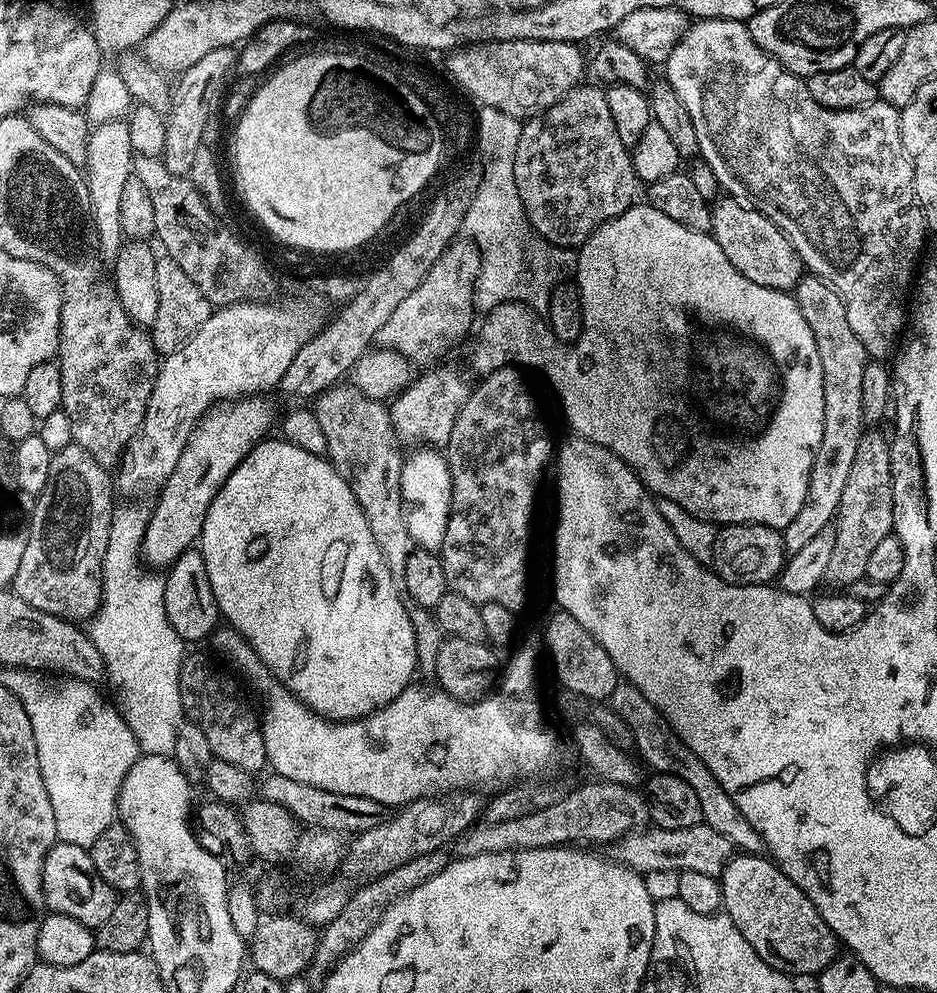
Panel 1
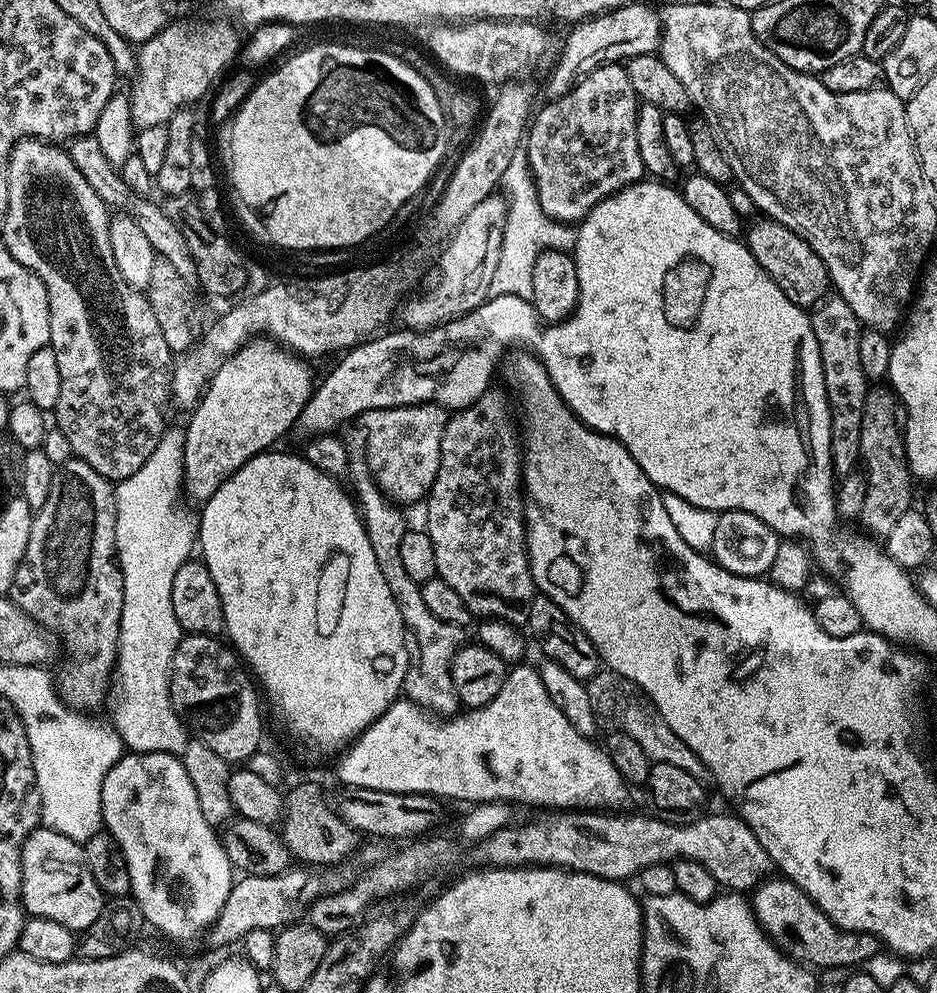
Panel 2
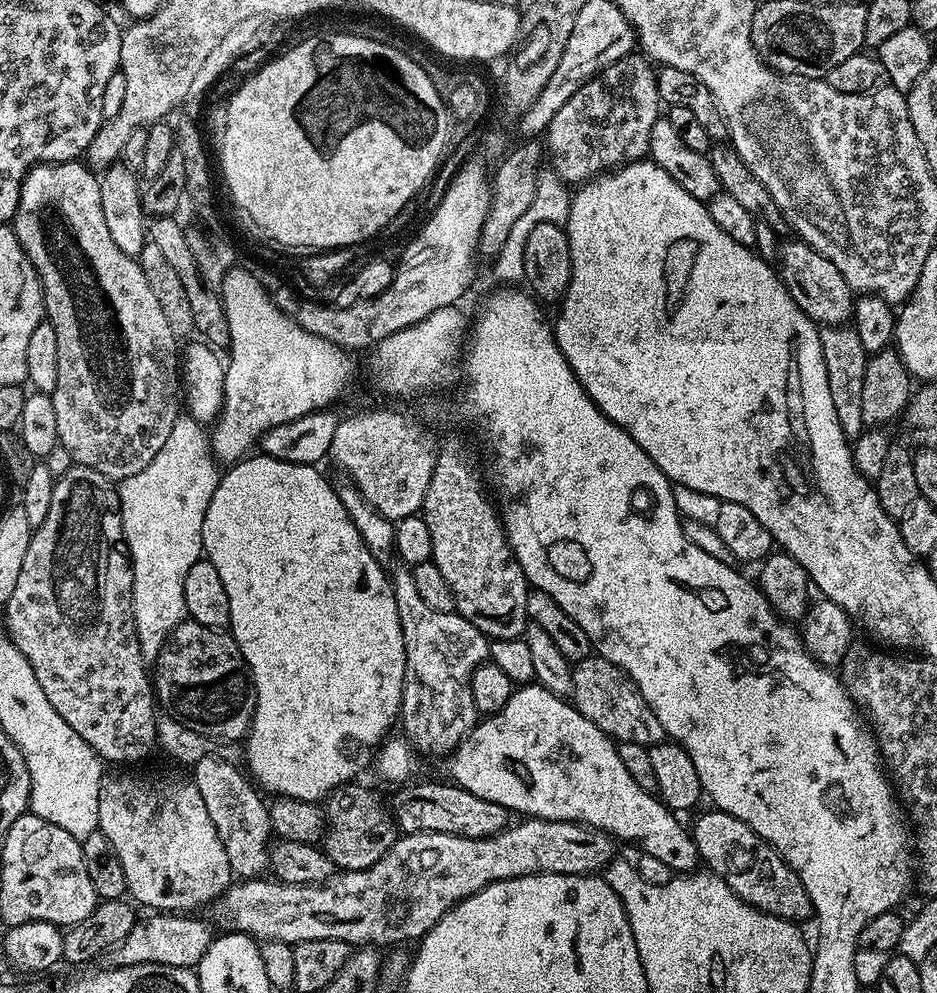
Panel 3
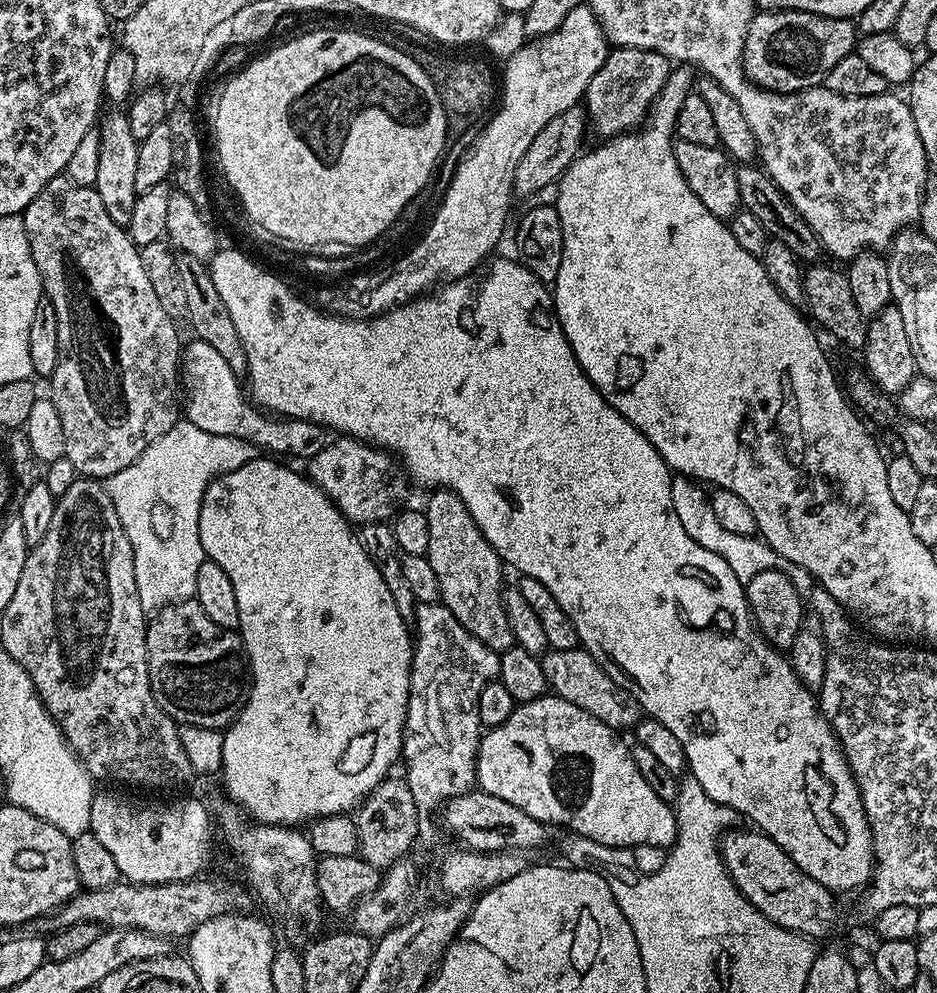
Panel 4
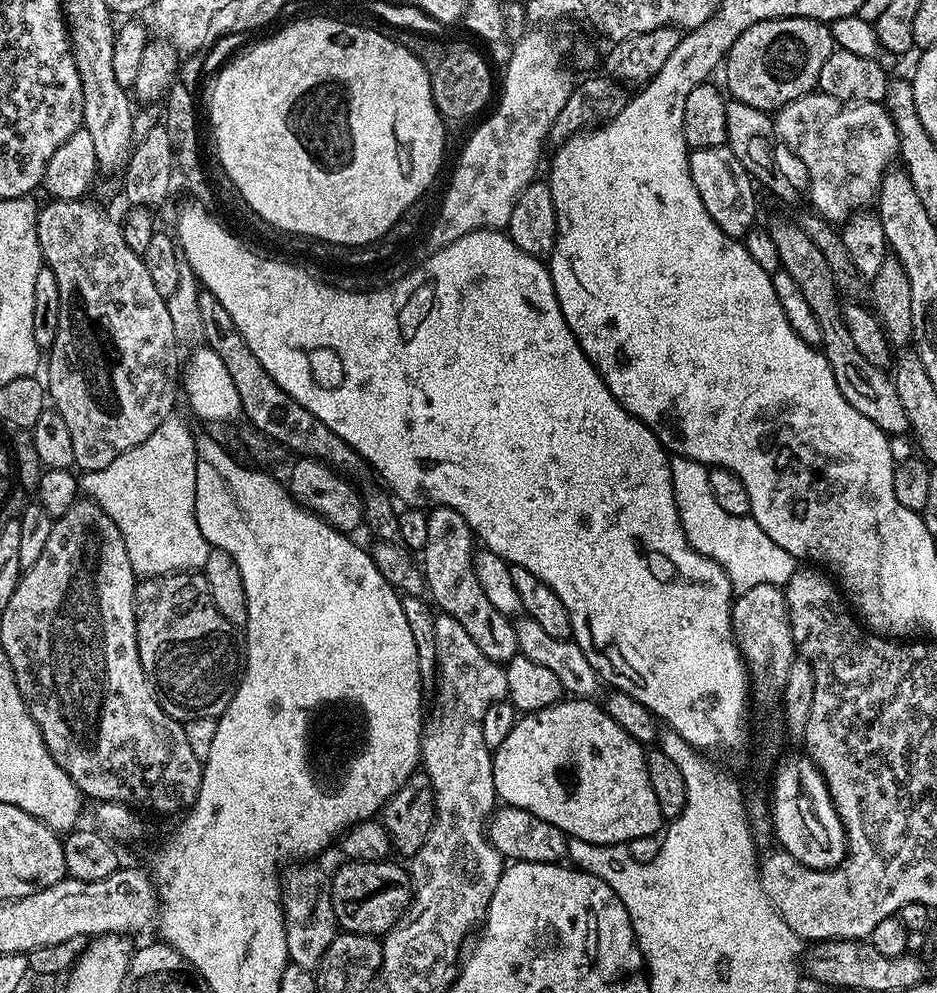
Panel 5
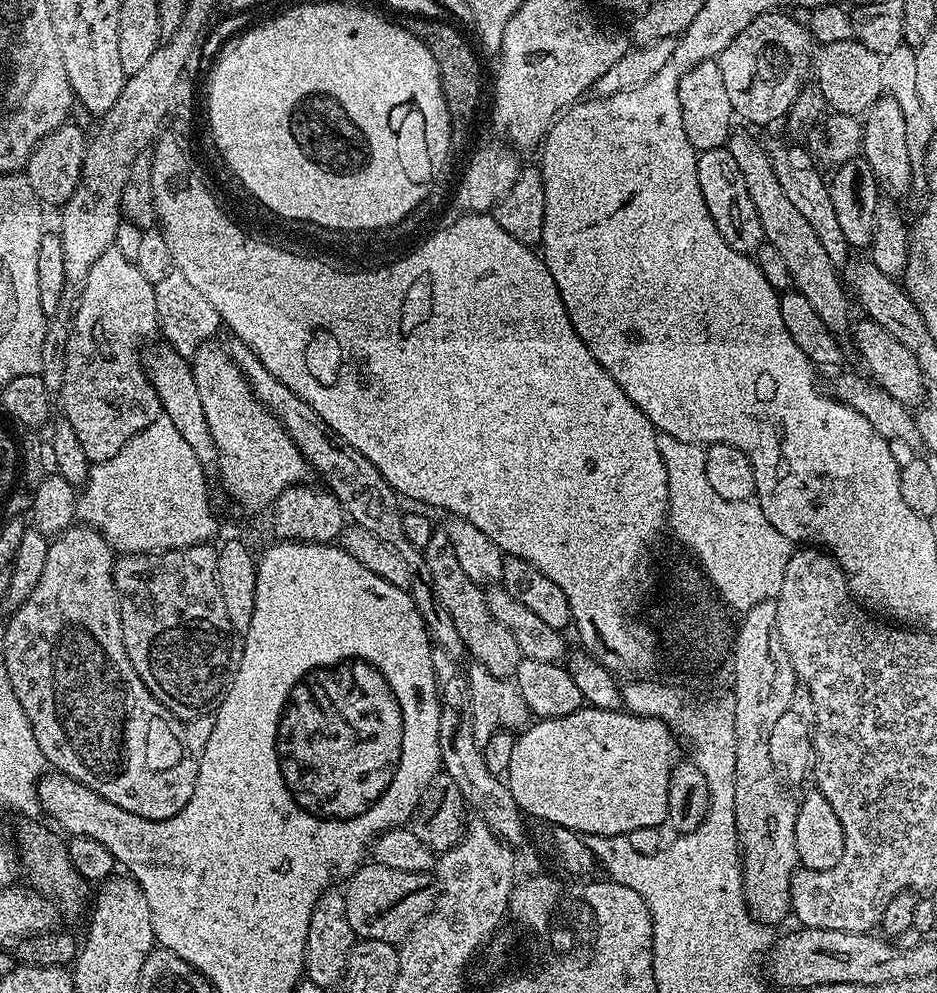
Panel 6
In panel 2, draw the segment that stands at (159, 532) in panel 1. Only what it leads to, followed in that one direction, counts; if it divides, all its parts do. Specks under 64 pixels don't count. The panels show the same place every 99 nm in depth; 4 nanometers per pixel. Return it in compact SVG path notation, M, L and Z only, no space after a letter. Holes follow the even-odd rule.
M253 338L244 344L233 356L228 357L220 365L207 382L203 396L196 407L191 409L188 428L184 434L184 486L183 491L192 500L203 502L209 500L232 476L248 461L260 452L267 452L273 447L275 440L283 438L287 432L291 433L296 426L298 414L312 397L314 379L312 368L307 359L297 353L279 345L271 338Z

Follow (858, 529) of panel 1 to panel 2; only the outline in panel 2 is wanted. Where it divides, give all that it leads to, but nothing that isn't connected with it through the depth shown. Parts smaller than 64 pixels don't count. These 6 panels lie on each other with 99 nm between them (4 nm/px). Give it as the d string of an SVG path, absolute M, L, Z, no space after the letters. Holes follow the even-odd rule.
M872 386L868 389L868 401L862 410L862 430L860 431L860 458L862 471L866 482L866 498L862 501L862 510L858 517L859 523L864 523L864 528L876 538L886 538L891 528L898 523L898 518L906 514L913 507L912 487L914 481L908 469L908 459L904 449L904 437L902 435L902 420L898 415L898 400L887 387Z

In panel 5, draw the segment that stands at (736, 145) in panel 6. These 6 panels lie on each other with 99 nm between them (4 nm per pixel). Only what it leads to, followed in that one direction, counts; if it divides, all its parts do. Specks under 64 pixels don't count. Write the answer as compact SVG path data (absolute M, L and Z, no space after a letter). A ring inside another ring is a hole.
M774 220L768 224L772 241L776 245L781 269L790 274L802 291L802 296L814 311L820 330L820 348L825 358L830 362L834 372L835 382L842 391L843 397L850 402L850 406L858 410L860 416L866 417L869 423L878 426L889 436L905 435L909 430L909 419L906 418L902 402L899 401L895 381L884 372L881 365L867 361L858 351L858 346L851 339L850 332L843 321L843 309L833 275L818 246L800 227L797 221Z

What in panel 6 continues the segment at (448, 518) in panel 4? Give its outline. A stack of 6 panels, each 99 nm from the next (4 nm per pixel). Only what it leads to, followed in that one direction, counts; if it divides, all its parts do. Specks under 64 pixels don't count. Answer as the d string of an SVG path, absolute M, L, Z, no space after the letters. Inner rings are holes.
M434 530L430 534L430 542L423 548L427 569L430 570L430 582L437 604L446 609L458 630L459 637L464 643L464 650L475 663L486 666L490 674L505 678L515 677L522 659L518 650L518 642L510 635L510 630L490 614L490 606L486 606L484 588L473 581L469 574L462 570L454 546L448 537L447 531Z

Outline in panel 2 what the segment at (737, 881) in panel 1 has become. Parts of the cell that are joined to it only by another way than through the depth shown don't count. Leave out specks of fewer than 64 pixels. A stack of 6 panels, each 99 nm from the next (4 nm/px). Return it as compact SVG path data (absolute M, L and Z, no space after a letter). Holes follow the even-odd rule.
M769 878L763 880L761 884L757 884L755 888L751 889L750 903L752 913L756 915L756 921L764 927L766 935L785 956L790 957L797 964L811 966L813 969L848 968L844 970L852 970L857 966L867 965L870 958L874 958L881 952L882 945L877 936L872 935L871 932L845 932L844 929L837 928L833 920L793 880L779 879Z

